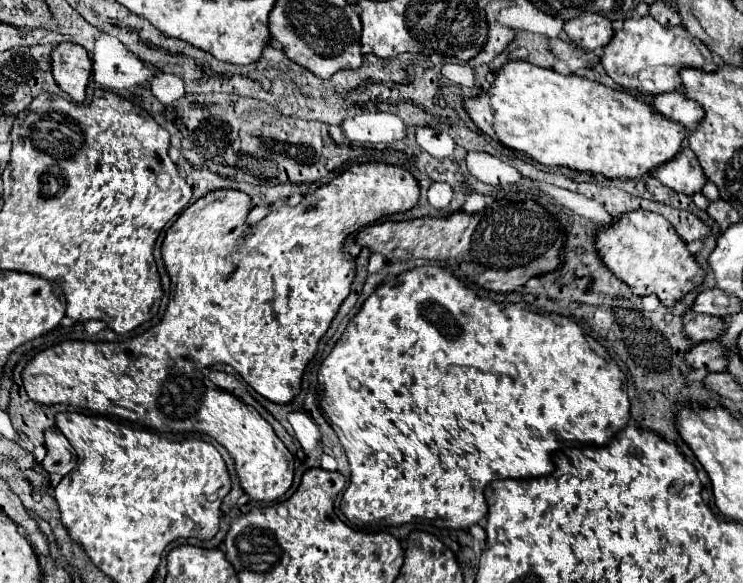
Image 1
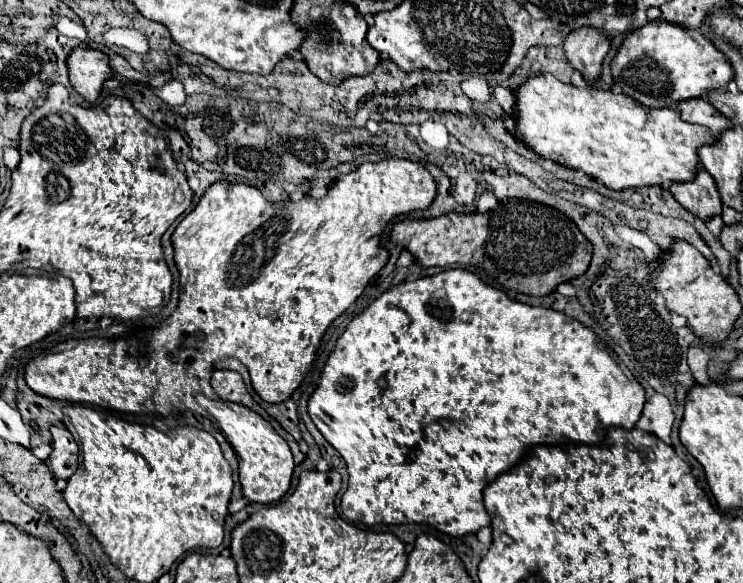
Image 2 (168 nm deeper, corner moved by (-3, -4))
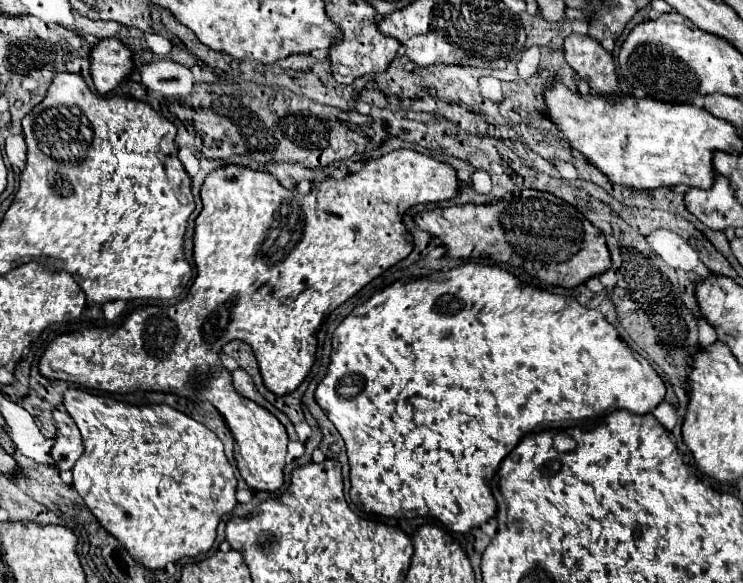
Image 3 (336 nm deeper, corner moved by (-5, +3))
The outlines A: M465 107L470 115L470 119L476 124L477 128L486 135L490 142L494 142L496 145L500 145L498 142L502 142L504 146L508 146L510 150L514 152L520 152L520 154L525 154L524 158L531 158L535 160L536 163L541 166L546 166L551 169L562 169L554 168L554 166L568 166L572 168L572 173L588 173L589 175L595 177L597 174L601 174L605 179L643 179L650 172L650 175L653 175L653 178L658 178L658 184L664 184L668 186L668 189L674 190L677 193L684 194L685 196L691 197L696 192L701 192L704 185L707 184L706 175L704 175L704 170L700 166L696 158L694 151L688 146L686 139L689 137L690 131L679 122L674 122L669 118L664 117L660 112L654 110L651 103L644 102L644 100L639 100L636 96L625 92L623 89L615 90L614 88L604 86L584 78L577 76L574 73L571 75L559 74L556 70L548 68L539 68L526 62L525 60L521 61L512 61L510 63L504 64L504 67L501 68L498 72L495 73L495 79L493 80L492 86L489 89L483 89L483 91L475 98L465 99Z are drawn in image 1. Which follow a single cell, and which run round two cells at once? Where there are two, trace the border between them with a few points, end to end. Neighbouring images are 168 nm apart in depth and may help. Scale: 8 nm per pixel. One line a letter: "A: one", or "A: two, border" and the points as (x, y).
A: two, border (685, 141), (674, 157), (660, 165), (653, 175)

